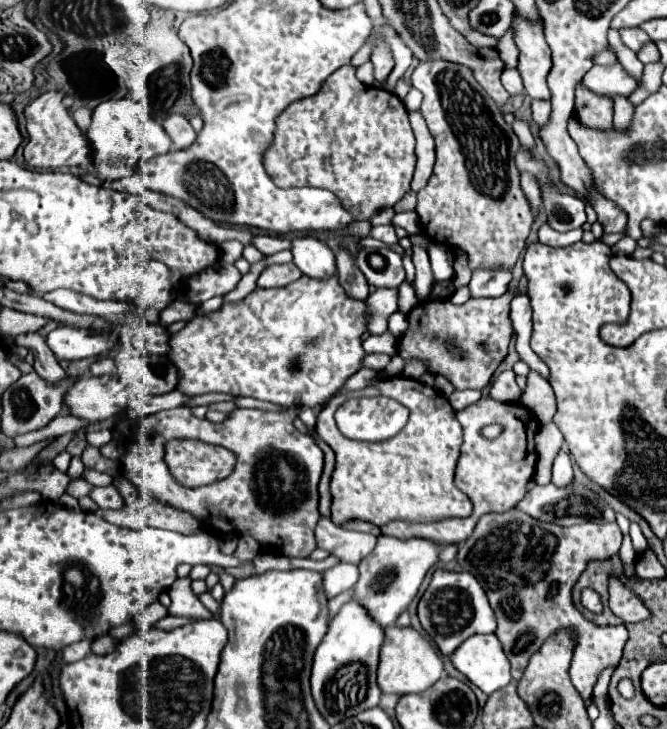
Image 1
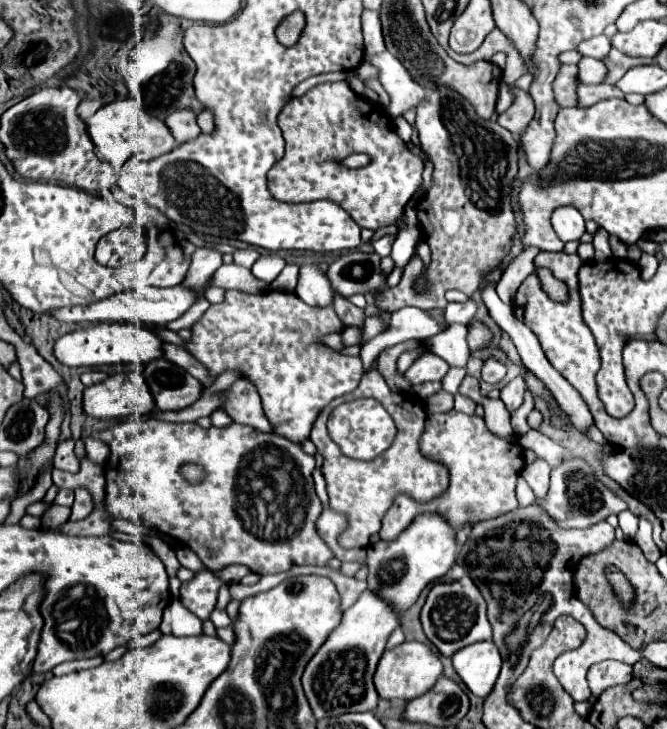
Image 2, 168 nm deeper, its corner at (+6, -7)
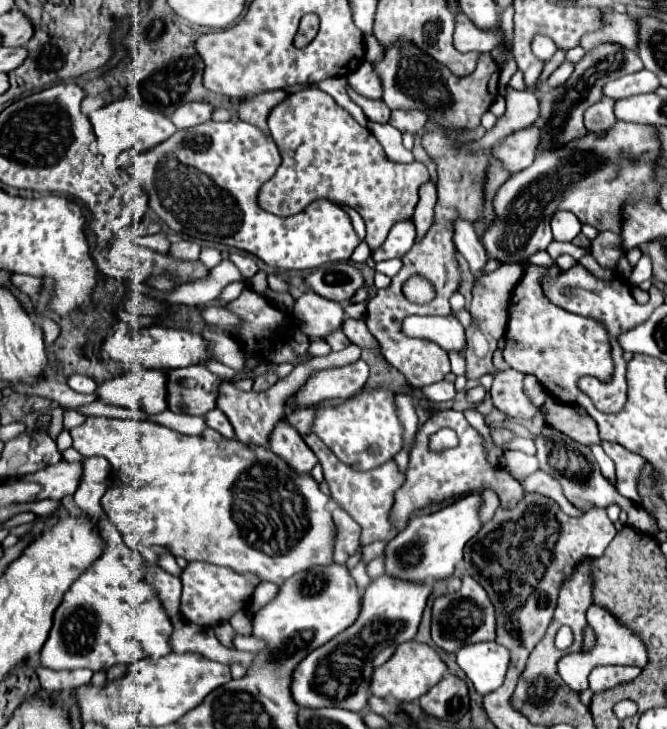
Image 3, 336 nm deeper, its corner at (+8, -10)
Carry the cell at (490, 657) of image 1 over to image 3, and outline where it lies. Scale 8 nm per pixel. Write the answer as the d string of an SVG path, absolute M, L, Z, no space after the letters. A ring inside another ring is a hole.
M478 642L460 648L456 656L458 666L472 680L478 694L490 694L504 682L510 660L510 654L504 646L498 646L496 642Z

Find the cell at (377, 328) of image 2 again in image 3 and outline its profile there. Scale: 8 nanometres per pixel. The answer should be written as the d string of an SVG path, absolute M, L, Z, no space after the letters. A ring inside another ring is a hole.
M350 344L348 348L340 350L340 352L330 352L328 356L322 358L312 358L300 366L296 366L286 378L280 378L270 390L266 392L242 392L238 388L234 388L234 384L230 380L222 380L218 386L218 408L228 416L228 420L234 426L236 438L244 444L268 444L268 436L274 428L274 424L278 422L278 418L284 414L284 400L290 398L300 386L302 382L308 378L308 374L322 370L322 368L330 368L330 366L346 366L352 364L360 358L360 348Z

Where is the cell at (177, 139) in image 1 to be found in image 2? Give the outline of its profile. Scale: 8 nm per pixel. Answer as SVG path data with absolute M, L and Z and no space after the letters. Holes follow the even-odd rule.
M176 109L166 117L166 125L172 131L176 143L186 143L200 135L200 127L196 123L196 113L192 109Z

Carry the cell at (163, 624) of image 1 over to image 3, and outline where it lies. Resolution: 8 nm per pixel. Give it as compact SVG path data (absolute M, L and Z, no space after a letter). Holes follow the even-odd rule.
M240 634L234 636L232 644L234 644L234 650L242 650L242 652L256 652L256 650L260 650L264 646L254 636L240 636Z

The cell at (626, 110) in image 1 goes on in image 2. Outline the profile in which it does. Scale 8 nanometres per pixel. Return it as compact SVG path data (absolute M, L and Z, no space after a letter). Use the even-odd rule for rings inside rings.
M578 80L578 105L590 107L600 100L624 98L624 94L616 86L608 84L588 85Z

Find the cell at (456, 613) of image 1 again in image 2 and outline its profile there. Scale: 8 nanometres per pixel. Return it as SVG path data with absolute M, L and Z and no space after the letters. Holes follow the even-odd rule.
M462 577L454 583L436 583L428 593L420 619L426 637L446 657L452 657L458 649L466 645L492 639L492 627L486 619L486 601L470 577Z

